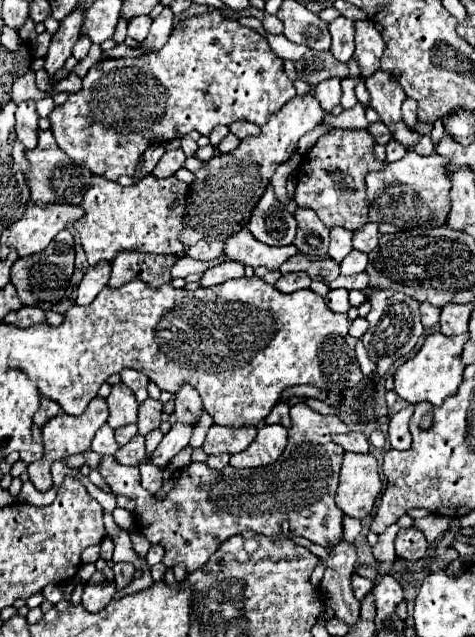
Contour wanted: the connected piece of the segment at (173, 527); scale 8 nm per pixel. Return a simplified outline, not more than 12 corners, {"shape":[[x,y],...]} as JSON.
{"shape":[[291,407],[267,469],[191,463],[159,501],[139,469],[103,457],[115,495],[163,563],[197,571],[241,531],[333,547],[349,433]]}

